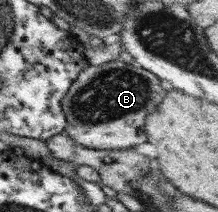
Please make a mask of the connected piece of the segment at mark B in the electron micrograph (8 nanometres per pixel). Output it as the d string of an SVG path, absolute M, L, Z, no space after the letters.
M111 61L87 66L71 84L62 101L69 133L81 146L93 150L123 150L148 142L145 124L148 114L159 106L167 90L152 72L136 63Z

